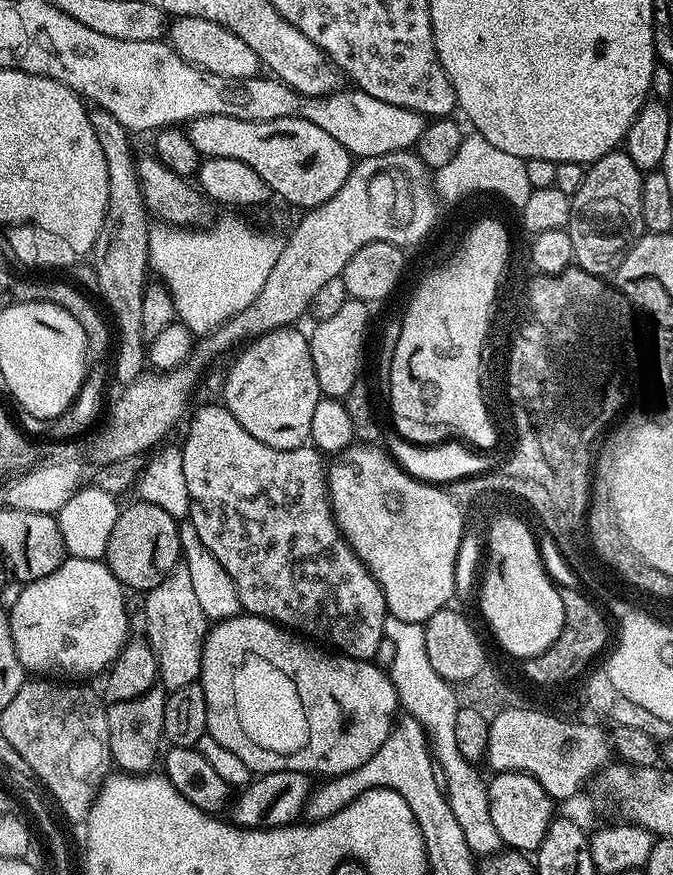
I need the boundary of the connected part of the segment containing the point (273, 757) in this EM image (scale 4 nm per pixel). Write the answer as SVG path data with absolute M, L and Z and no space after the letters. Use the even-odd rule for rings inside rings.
M241 614L215 621L204 639L200 661L202 670L198 682L206 694L207 735L212 736L214 742L222 742L226 750L238 754L254 774L294 770L331 778L352 772L382 746L398 712L392 677L376 662L333 655L260 616Z

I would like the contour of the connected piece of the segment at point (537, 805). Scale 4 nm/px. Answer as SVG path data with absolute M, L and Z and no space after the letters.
M497 772L488 780L488 801L490 802L490 822L494 822L494 830L498 830L501 845L525 854L535 853L540 843L546 838L546 830L552 825L554 801L548 791L532 776L524 772Z

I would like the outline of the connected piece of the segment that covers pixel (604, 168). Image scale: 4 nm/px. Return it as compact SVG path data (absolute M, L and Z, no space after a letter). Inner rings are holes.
M613 150L607 152L602 158L587 165L582 186L578 186L572 197L570 222L566 231L570 234L570 246L574 246L572 259L575 267L586 270L595 276L611 277L616 267L626 258L626 254L634 246L634 242L644 235L646 229L642 222L642 182L644 176L642 169L634 166L628 157L627 151Z

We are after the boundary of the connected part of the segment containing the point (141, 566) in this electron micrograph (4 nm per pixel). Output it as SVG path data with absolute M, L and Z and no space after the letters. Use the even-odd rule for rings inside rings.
M137 499L135 503L128 505L125 503L121 507L114 522L114 530L110 530L110 542L106 542L103 561L125 589L133 588L137 594L143 594L158 586L158 582L162 582L162 578L166 578L166 574L170 574L170 570L176 567L181 559L180 524L170 514L166 514L162 506L154 506L141 499Z

